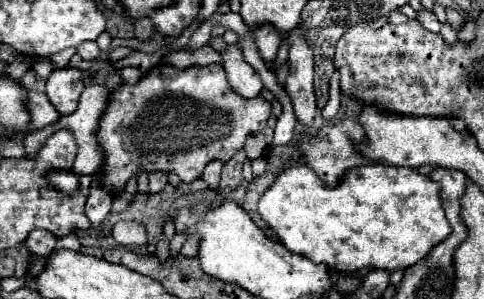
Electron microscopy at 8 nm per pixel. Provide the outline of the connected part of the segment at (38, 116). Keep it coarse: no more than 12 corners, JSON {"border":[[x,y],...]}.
{"border":[[29,92],[33,130],[59,118],[45,92]]}

